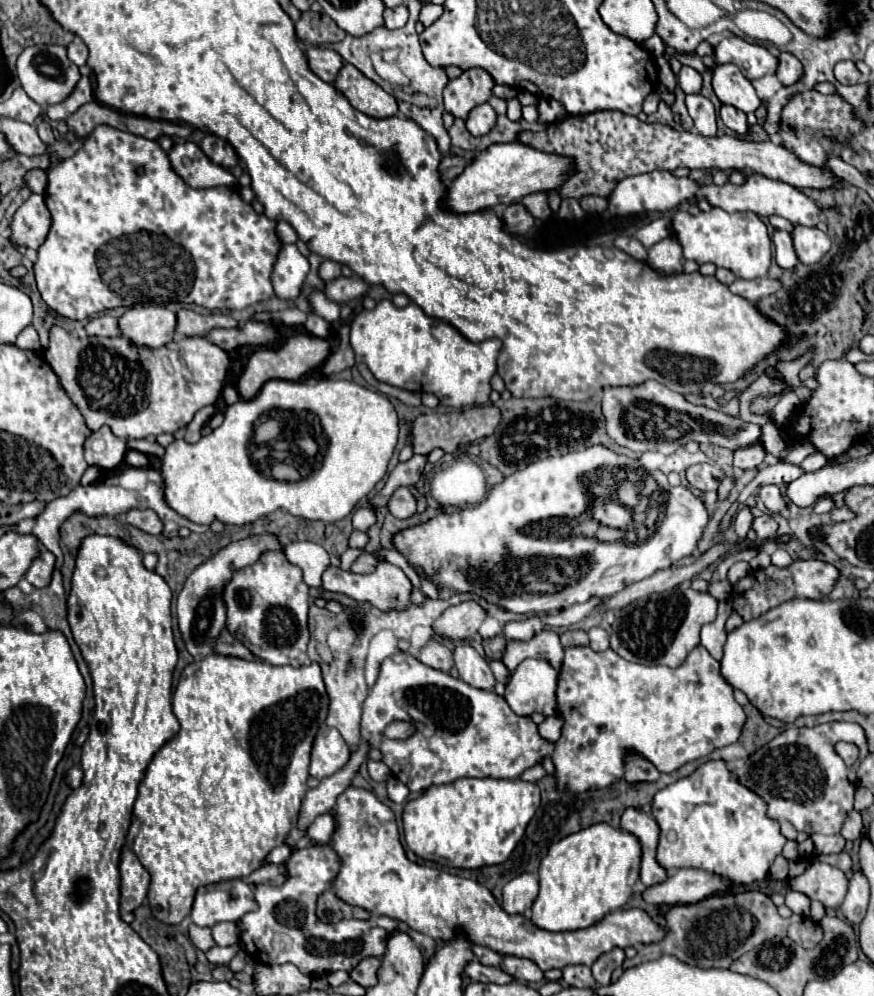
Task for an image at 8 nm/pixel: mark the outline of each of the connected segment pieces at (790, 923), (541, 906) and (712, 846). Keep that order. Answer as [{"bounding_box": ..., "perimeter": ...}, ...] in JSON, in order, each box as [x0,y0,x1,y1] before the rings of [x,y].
[{"bounding_box":[623,892,823,968],"perimeter":[[[729,892],[709,896],[697,904],[673,906],[665,914],[665,920],[667,924],[663,940],[643,946],[633,960],[623,962],[623,968],[657,960],[665,954],[697,968],[729,968],[739,956],[753,950],[753,946],[775,936],[787,936],[803,948],[813,948],[823,938],[823,930],[815,920],[797,914],[791,918],[781,918],[771,898],[761,892]]]},{"bounding_box":[531,824,641,932],"perimeter":[[[593,824],[555,842],[539,866],[539,896],[533,904],[531,920],[551,932],[587,928],[607,912],[621,908],[639,880],[641,844],[639,840],[609,824]]]},{"bounding_box":[653,760,785,884],"perimeter":[[[711,760],[699,766],[691,776],[677,780],[675,784],[663,788],[653,798],[653,816],[661,828],[657,862],[665,870],[679,868],[701,868],[705,872],[727,878],[733,884],[759,882],[769,874],[773,860],[781,854],[785,836],[779,832],[779,822],[771,820],[767,814],[767,804],[755,796],[751,790],[743,788],[727,770],[723,760]]]}]

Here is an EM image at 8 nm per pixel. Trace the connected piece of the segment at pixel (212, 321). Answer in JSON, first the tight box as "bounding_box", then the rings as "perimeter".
{"bounding_box":[177,310,237,336],"perimeter":[[[179,310],[177,312],[177,332],[185,336],[203,336],[213,328],[235,328],[237,320],[227,314],[197,314],[193,310]]]}

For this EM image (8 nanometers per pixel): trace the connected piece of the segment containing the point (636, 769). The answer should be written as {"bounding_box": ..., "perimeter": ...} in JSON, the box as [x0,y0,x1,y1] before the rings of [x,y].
{"bounding_box":[623,752,659,782],"perimeter":[[[629,752],[625,756],[623,776],[627,782],[655,782],[659,778],[659,770],[641,754]]]}

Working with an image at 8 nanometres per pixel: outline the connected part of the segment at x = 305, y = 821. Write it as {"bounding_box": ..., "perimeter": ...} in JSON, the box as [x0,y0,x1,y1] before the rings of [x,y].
{"bounding_box":[299,744,369,830],"perimeter":[[[361,744],[359,750],[351,756],[351,760],[339,772],[335,772],[329,778],[323,778],[317,788],[305,794],[301,804],[301,814],[299,814],[299,828],[305,830],[311,824],[311,820],[315,820],[315,816],[333,810],[337,796],[351,784],[351,778],[357,774],[361,762],[367,758],[367,752],[369,752],[369,746]]]}

